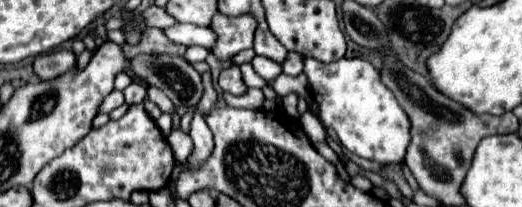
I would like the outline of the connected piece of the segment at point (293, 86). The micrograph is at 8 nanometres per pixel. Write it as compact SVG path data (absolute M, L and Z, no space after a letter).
M281 74L279 78L275 78L271 82L271 86L275 88L275 92L279 96L287 96L287 94L297 94L297 96L307 96L309 94L309 84L307 84L307 78L303 74L299 76L287 76L287 74Z

